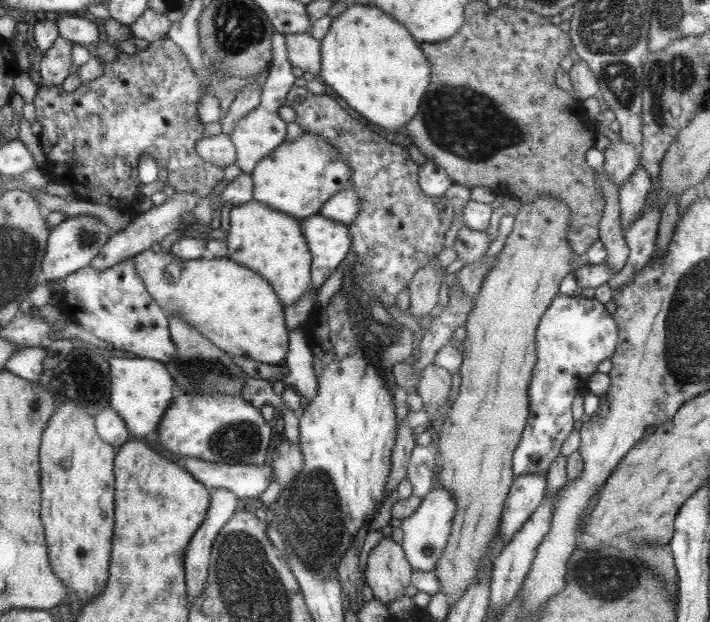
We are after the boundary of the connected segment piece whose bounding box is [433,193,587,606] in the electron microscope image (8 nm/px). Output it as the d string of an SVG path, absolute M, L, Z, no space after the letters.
M541 193L528 205L519 205L514 215L511 232L496 261L483 277L478 293L468 312L464 328L467 337L462 342L463 362L459 375L459 393L449 408L443 422L435 426L439 440L433 446L440 471L440 487L447 489L456 500L456 516L453 517L451 536L437 561L435 574L439 579L439 591L448 596L450 606L464 594L480 574L480 566L488 557L491 544L507 496L515 476L512 474L512 454L520 442L529 417L528 385L536 365L536 329L552 299L559 294L560 282L576 268L587 264L584 255L575 254L568 243L569 219L572 211L557 197Z

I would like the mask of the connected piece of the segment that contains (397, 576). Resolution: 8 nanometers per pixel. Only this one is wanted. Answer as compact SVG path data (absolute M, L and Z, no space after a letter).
M383 536L368 554L364 569L364 584L371 589L372 598L387 606L405 596L409 576L411 568L403 547Z

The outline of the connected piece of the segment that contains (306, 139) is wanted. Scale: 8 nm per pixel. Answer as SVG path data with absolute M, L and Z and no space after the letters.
M303 132L291 143L283 143L272 150L249 175L253 200L300 220L318 214L332 194L349 186L351 166L331 143L319 135Z

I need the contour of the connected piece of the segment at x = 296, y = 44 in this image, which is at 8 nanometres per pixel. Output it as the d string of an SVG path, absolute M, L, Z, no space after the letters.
M310 33L287 34L284 39L292 66L313 75L320 71L320 41Z

